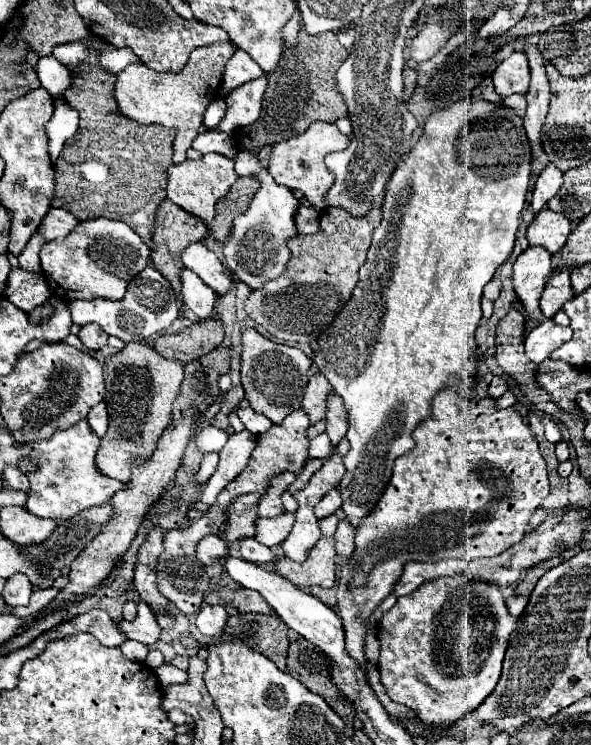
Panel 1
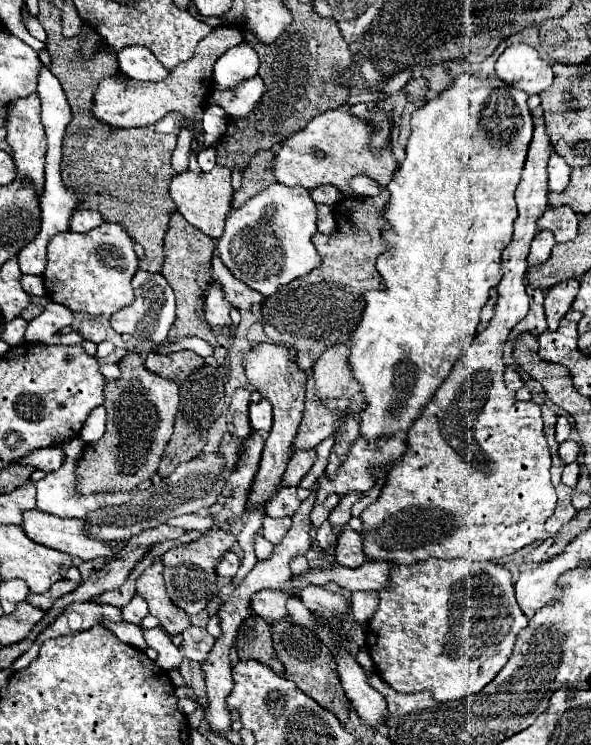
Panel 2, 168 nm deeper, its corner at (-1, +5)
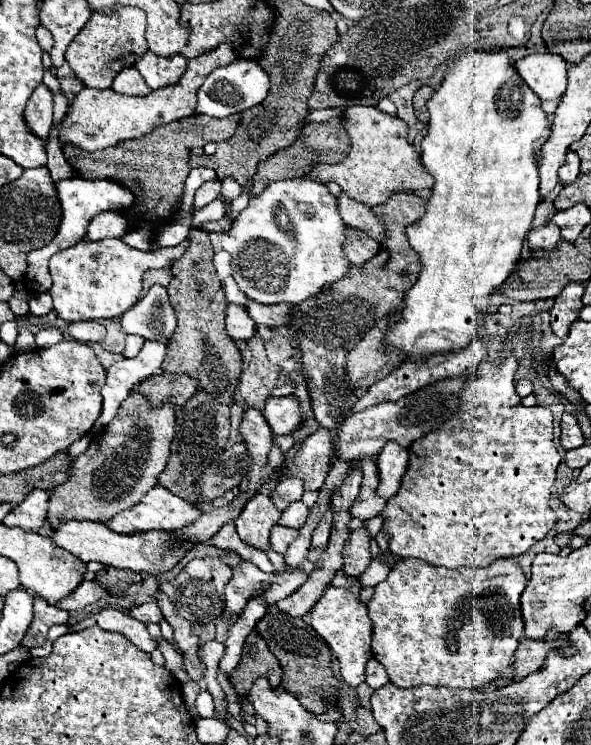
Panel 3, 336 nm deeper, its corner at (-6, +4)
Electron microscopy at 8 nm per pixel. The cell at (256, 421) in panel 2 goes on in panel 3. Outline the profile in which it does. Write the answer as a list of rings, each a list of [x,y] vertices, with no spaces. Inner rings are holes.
[[[296,395],[268,399],[262,415],[272,427],[274,435],[290,435],[302,423],[302,407]]]

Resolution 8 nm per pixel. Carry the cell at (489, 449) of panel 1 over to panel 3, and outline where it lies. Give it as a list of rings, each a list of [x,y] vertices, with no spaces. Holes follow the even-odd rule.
[[[508,347],[502,351],[500,359],[496,359],[496,361],[484,359],[474,371],[466,373],[468,385],[462,391],[460,411],[456,411],[456,415],[452,419],[448,419],[446,423],[442,423],[436,431],[424,435],[422,439],[418,439],[410,445],[410,449],[408,449],[410,451],[410,465],[408,465],[408,471],[402,479],[402,487],[392,499],[388,499],[388,503],[382,511],[382,515],[386,519],[382,531],[386,531],[392,537],[388,549],[394,555],[416,557],[416,559],[424,559],[432,565],[446,565],[450,569],[464,567],[464,565],[468,565],[468,567],[486,567],[500,557],[518,557],[518,555],[522,555],[536,541],[544,539],[548,535],[548,531],[556,525],[556,515],[548,505],[550,495],[552,495],[552,485],[554,485],[554,479],[556,479],[556,467],[560,463],[560,453],[558,453],[558,449],[552,441],[552,411],[550,411],[550,407],[538,407],[538,405],[536,407],[524,407],[524,405],[520,405],[520,397],[516,395],[516,389],[514,389],[516,369],[518,369],[518,363],[516,363],[516,359],[514,359],[514,355]]]

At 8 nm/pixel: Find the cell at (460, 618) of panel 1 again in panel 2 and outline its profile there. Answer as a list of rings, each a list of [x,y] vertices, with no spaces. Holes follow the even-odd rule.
[[[429,558],[425,562],[417,562],[417,564],[411,564],[411,566],[395,566],[393,570],[395,572],[391,572],[391,586],[387,590],[379,592],[379,598],[381,598],[379,608],[373,614],[373,618],[369,620],[369,624],[367,624],[367,634],[371,636],[371,638],[367,638],[367,652],[371,654],[371,658],[375,662],[377,674],[397,692],[409,694],[409,692],[417,692],[417,690],[429,690],[435,696],[437,702],[459,700],[459,698],[465,698],[467,694],[477,694],[479,690],[483,690],[499,674],[499,670],[507,664],[519,630],[523,630],[527,626],[525,614],[519,610],[519,606],[515,602],[509,570],[505,570],[501,564],[493,564],[493,562],[467,562],[465,558],[457,558],[457,560]]]

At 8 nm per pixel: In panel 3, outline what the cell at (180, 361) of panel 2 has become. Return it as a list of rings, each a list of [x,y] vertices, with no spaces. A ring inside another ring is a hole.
[[[162,373],[146,379],[136,389],[140,391],[140,395],[144,395],[150,401],[152,407],[160,407],[166,403],[172,407],[182,407],[188,399],[192,399],[194,383],[196,381],[188,375],[180,377],[180,375]]]

